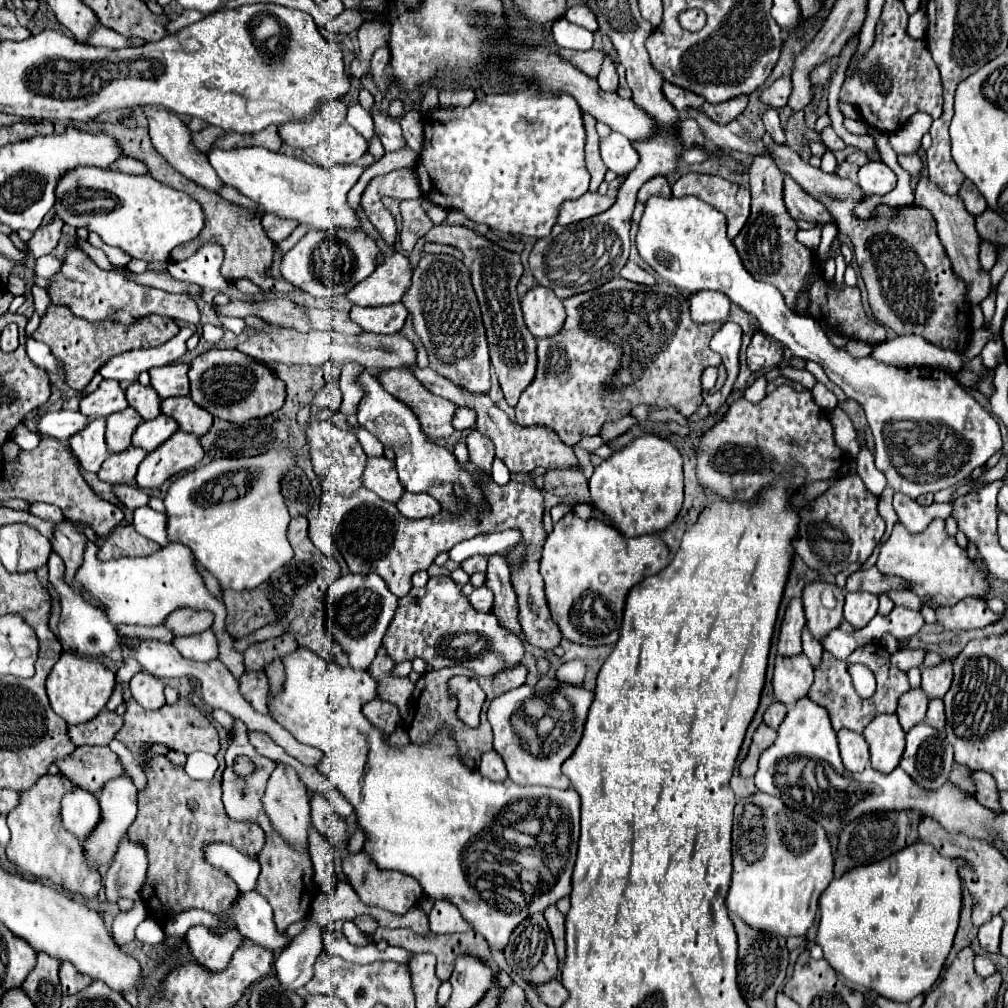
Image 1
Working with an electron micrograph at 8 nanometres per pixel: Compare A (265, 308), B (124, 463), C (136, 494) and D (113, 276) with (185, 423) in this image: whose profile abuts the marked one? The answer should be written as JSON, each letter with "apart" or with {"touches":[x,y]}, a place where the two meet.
{"A":"apart","B":"apart","C":"apart","D":"apart"}

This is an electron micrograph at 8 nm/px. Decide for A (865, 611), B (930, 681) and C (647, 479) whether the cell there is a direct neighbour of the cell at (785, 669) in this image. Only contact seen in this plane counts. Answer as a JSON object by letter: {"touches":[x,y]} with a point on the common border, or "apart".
{"A":"apart","B":"apart","C":"apart"}

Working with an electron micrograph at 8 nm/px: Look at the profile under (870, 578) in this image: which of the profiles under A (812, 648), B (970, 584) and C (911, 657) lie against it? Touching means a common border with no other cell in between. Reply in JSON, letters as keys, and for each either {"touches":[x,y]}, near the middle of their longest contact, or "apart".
{"A":"apart","B":{"touches":[890,575]},"C":"apart"}

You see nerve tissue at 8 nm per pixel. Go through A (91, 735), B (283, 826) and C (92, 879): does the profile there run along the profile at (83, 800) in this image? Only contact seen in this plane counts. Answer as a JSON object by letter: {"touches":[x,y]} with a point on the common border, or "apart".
{"A":"apart","B":"apart","C":{"touches":[70,831]}}

